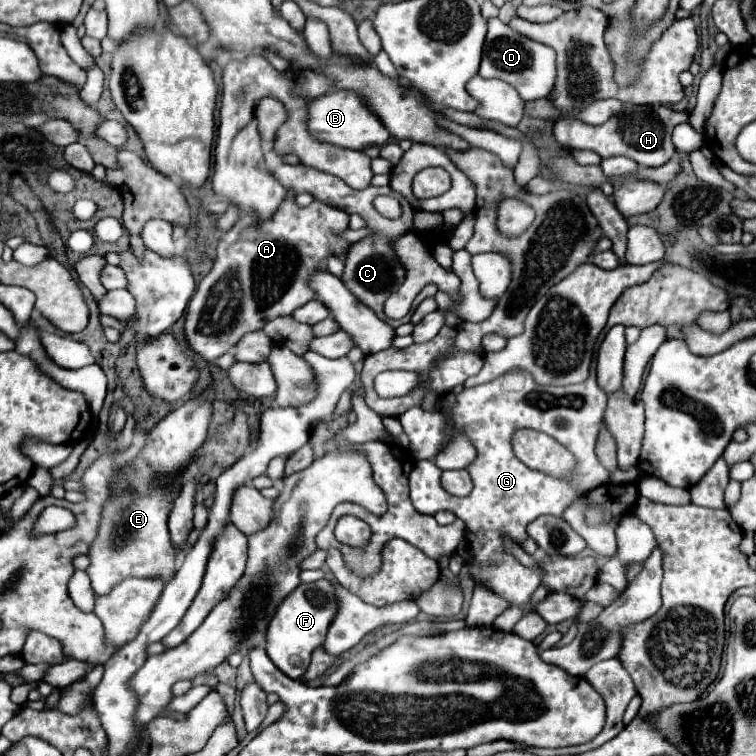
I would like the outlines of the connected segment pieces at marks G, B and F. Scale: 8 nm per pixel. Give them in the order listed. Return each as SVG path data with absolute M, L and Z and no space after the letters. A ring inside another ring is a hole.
M511 369L509 373L489 383L463 389L457 395L457 405L453 409L455 427L463 429L477 449L477 459L475 463L471 463L471 469L467 469L471 479L475 481L471 495L453 497L445 493L439 483L441 469L431 461L417 461L409 475L413 507L419 513L427 515L435 515L437 511L447 509L463 519L465 537L473 541L473 545L469 545L473 553L473 577L497 595L505 597L511 605L527 603L531 593L541 585L541 579L539 573L523 567L519 561L515 561L513 555L503 549L501 533L507 533L515 543L521 543L527 537L527 523L531 523L539 515L561 517L563 511L585 491L591 491L609 481L607 469L597 461L595 455L595 441L599 425L603 423L605 407L607 395L597 387L595 373L591 373L583 383L553 387L539 385L527 371ZM565 403L575 403L575 407L569 407ZM523 427L551 435L575 455L577 463L567 479L529 469L513 455L511 435Z
M333 91L321 97L309 99L307 129L315 139L343 149L365 149L365 147L385 145L391 137L389 131L383 127L383 123L351 91Z
M319 579L315 583L301 583L297 589L291 591L291 595L287 595L281 601L267 627L265 651L287 677L299 679L307 671L311 653L325 641L325 633L333 615L335 615L335 597L333 587L327 579Z

